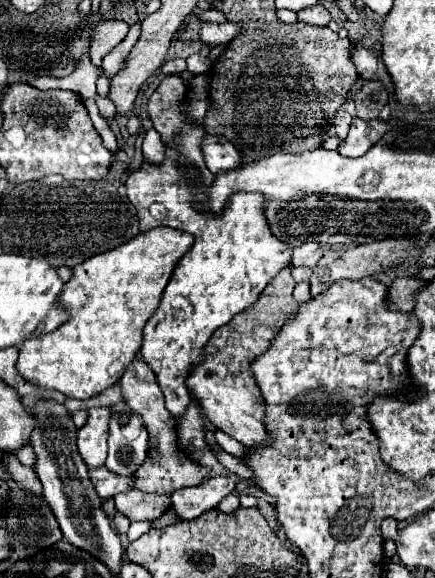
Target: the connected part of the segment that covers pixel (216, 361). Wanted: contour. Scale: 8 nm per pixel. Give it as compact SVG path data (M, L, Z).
M290 268L280 270L268 282L256 304L248 306L242 314L236 314L228 324L212 334L204 346L202 362L198 362L186 378L186 386L204 410L206 418L218 430L224 430L244 446L268 442L268 436L264 432L264 400L258 392L258 386L254 384L248 364L266 352L278 328L282 328L282 324L298 310L298 302L292 298L294 286L296 282L290 276Z

